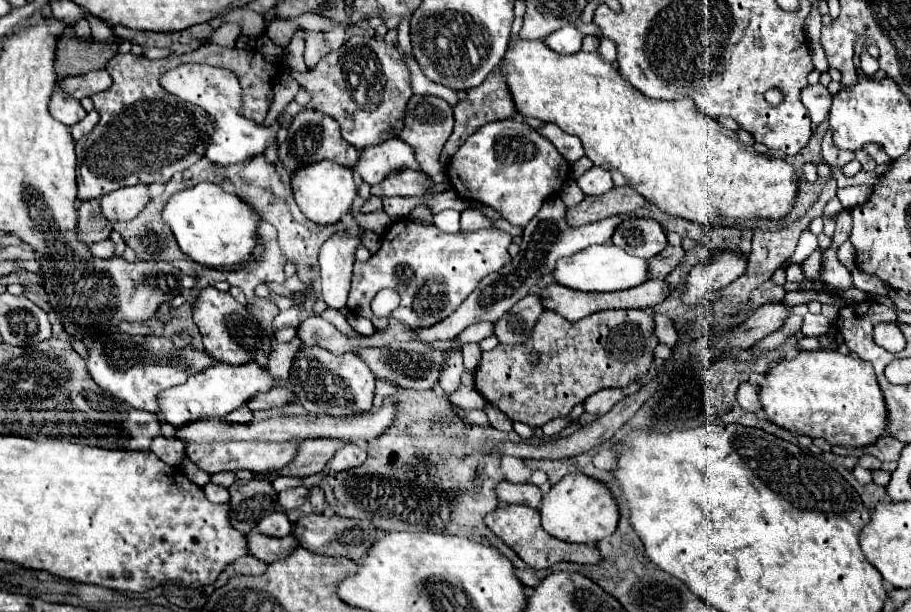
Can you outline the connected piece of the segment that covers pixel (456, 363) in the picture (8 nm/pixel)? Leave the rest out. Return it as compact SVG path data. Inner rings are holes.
M450 353L446 359L446 365L442 369L440 375L440 387L444 389L446 395L454 393L460 389L460 377L464 373L464 365L462 365L462 355L460 353Z

